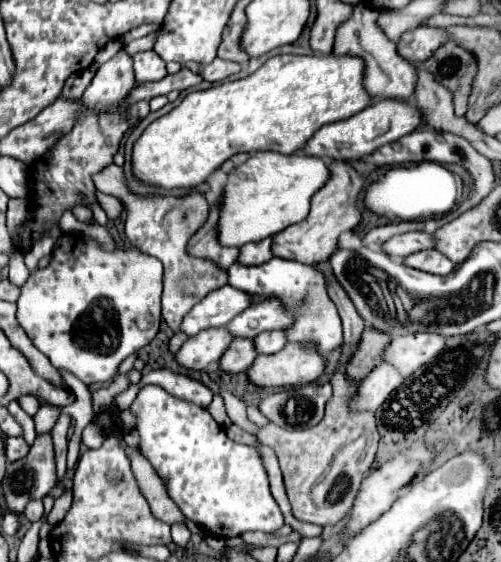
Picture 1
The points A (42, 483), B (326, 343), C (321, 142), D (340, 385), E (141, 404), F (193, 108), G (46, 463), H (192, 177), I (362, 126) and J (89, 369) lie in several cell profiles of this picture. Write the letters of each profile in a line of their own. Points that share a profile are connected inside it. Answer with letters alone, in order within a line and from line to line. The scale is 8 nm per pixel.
A G
B
C I
D
E
F H
J

